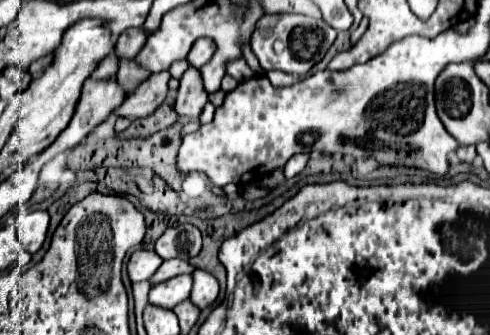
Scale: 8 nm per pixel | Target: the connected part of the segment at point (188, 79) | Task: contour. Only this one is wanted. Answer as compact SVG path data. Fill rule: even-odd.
M190 65L180 79L180 89L178 89L178 97L176 97L176 113L198 117L202 113L206 101L208 101L208 93L204 89L200 69Z

